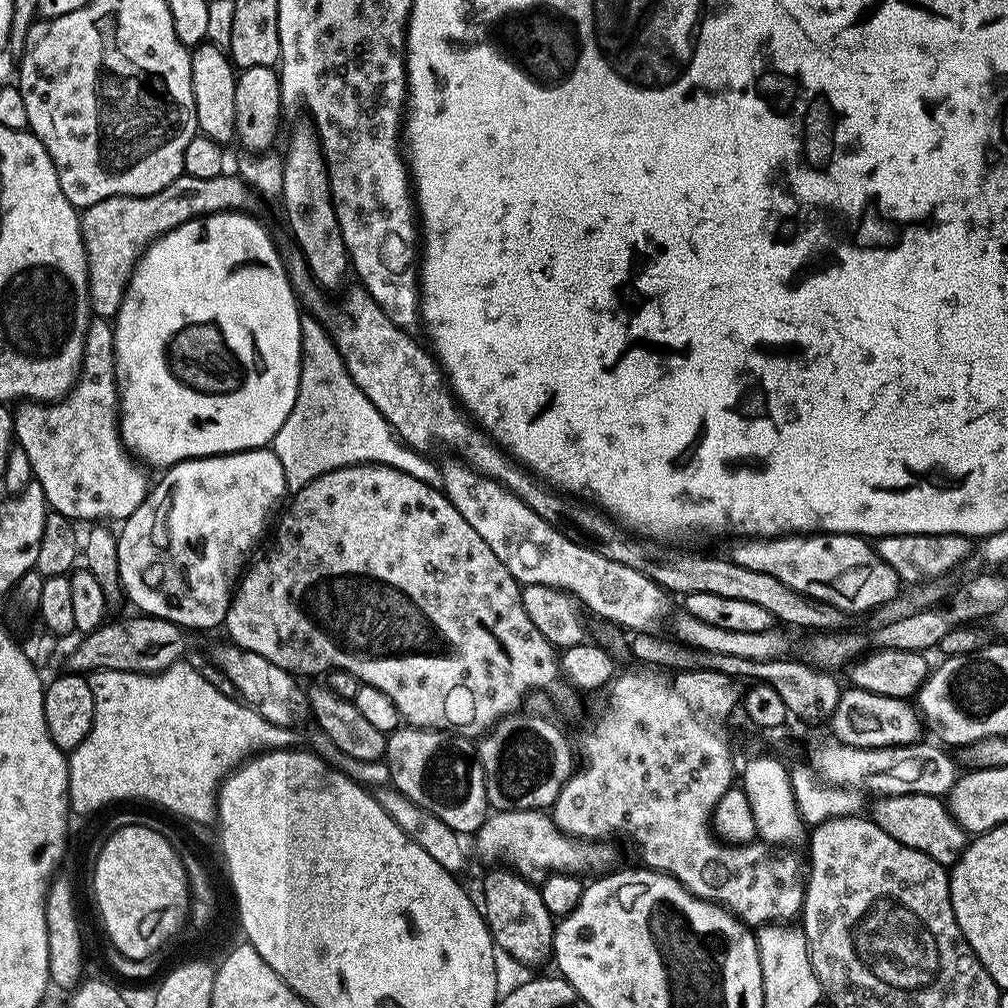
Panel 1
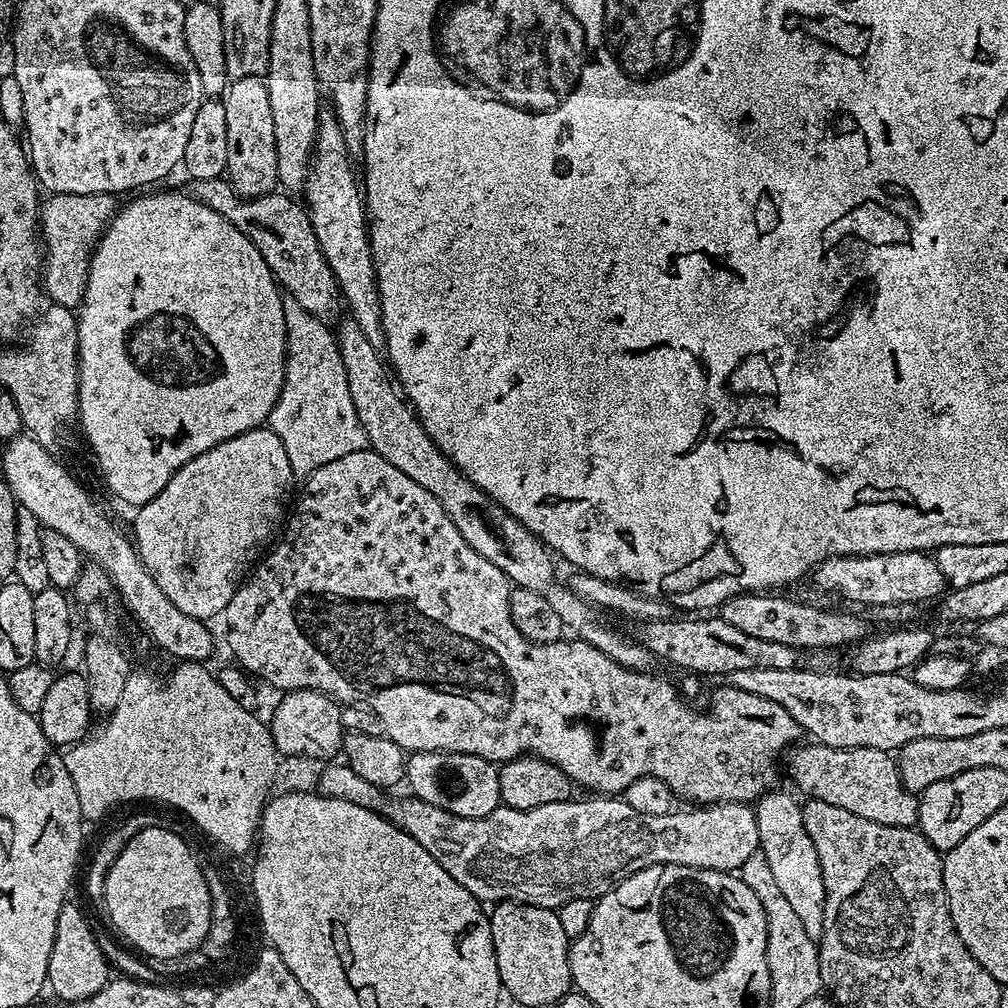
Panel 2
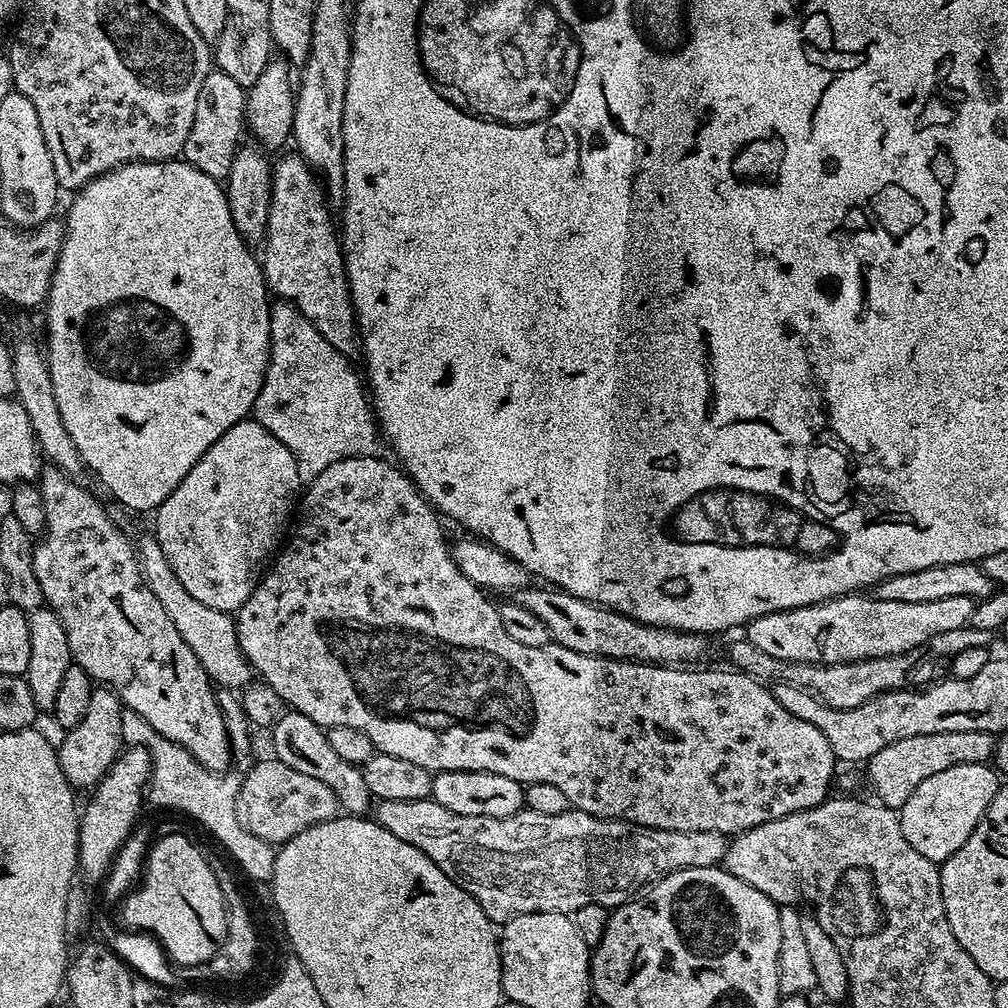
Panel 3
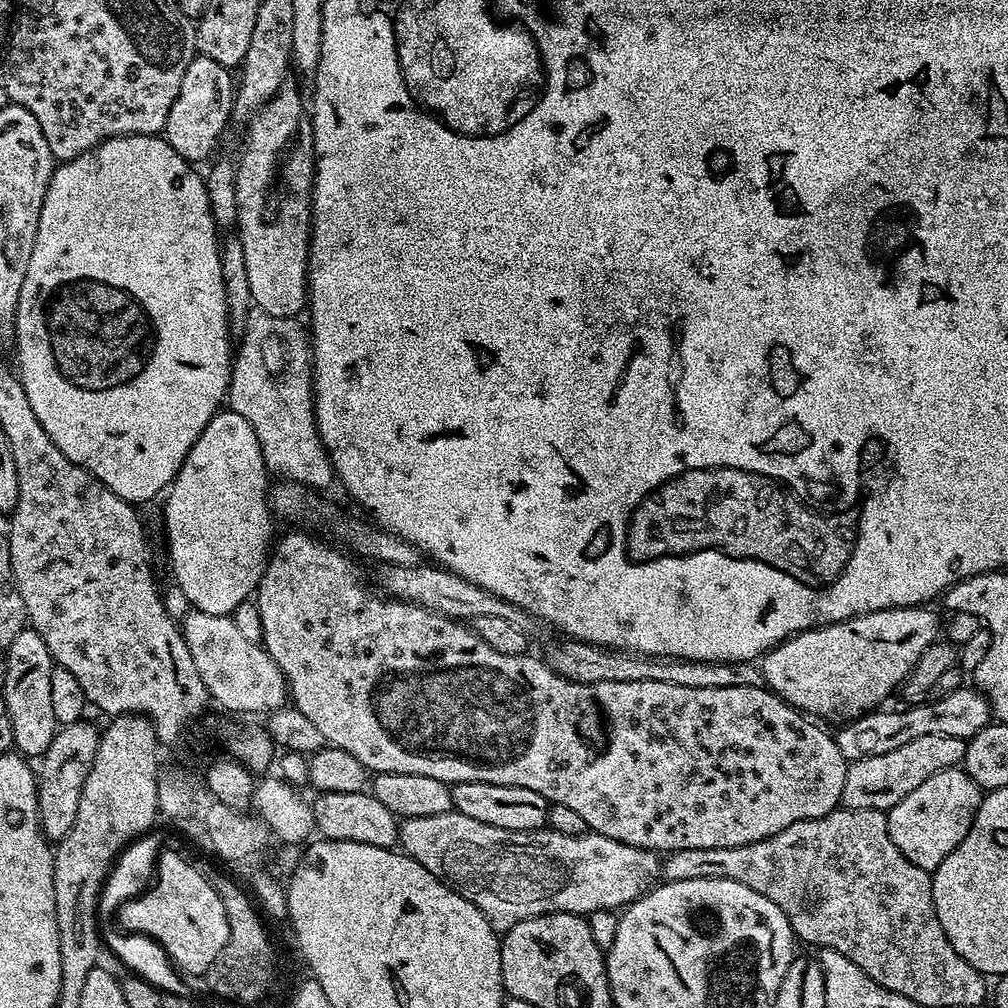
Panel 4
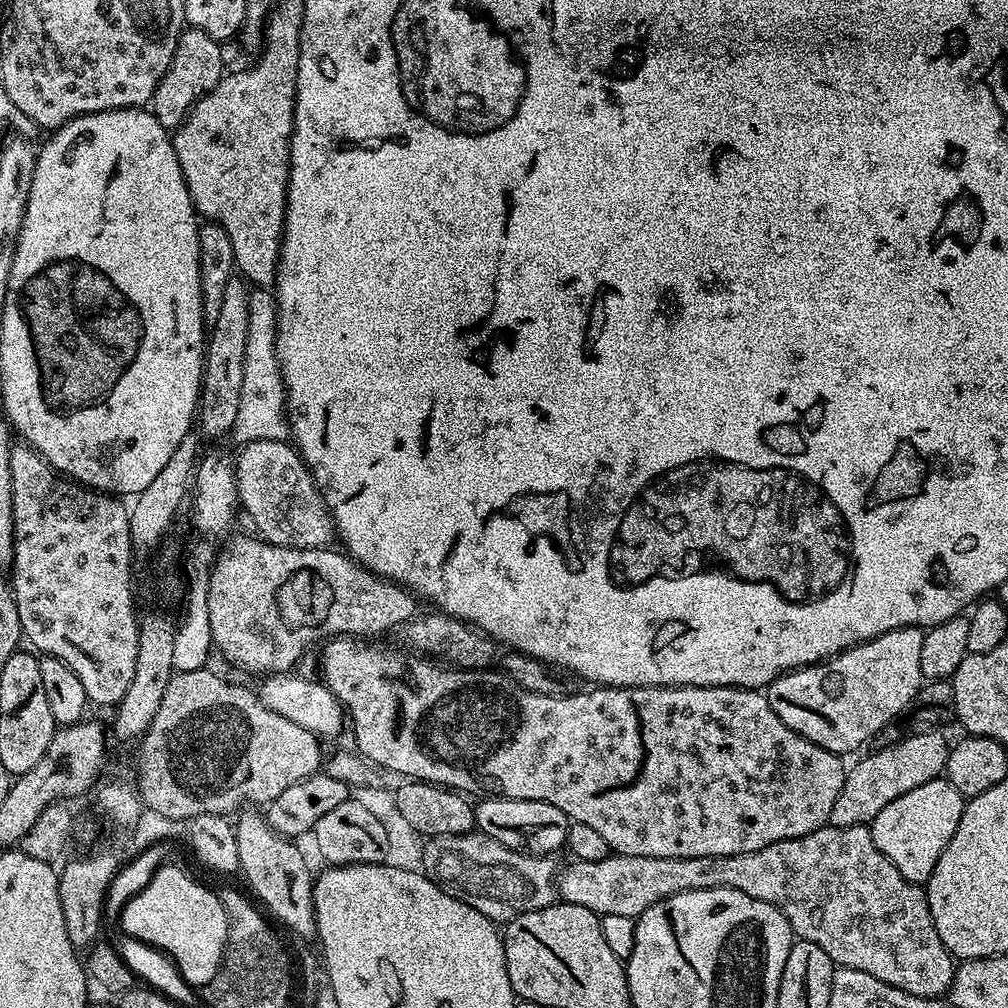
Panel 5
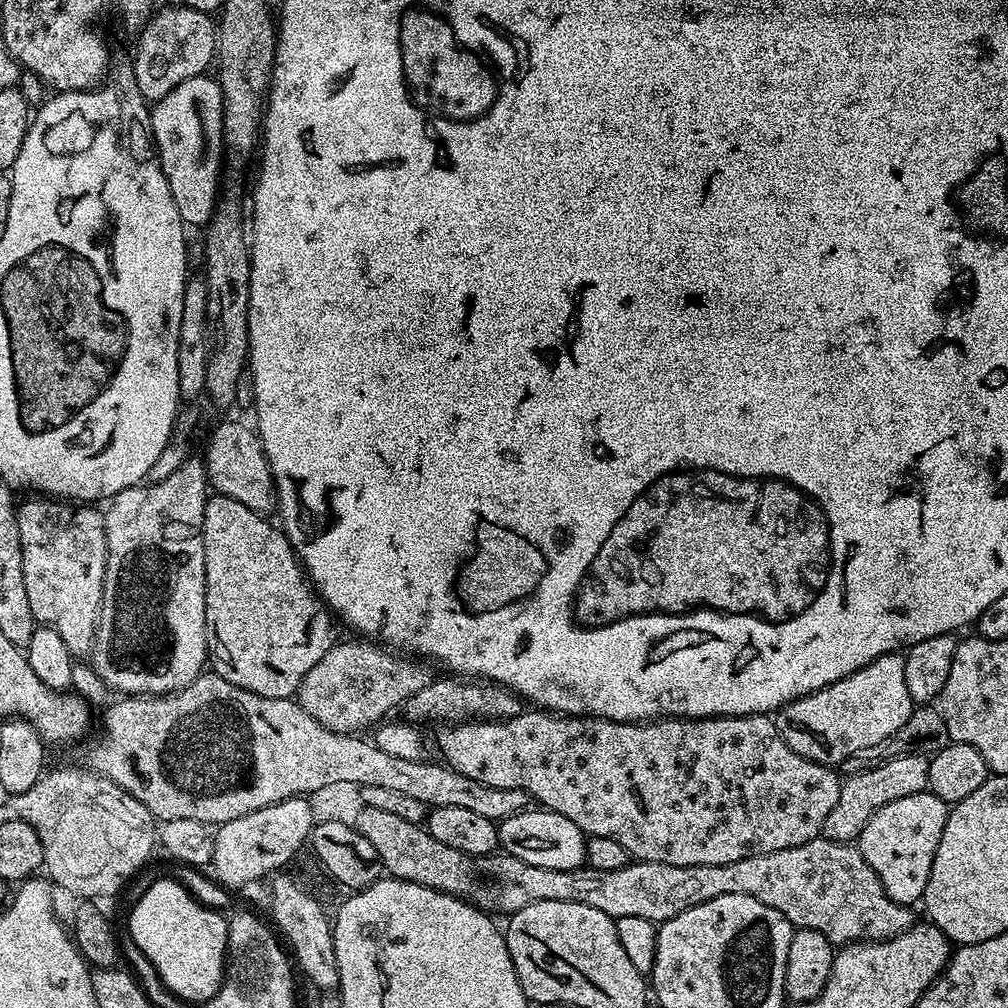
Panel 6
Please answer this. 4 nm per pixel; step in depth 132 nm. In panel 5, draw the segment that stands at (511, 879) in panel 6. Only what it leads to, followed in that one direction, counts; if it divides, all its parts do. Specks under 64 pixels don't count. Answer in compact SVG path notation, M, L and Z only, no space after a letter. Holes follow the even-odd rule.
M862 824L858 826L846 826L845 828L825 826L814 830L810 834L806 834L802 838L783 840L782 842L774 842L770 846L762 846L762 850L751 852L750 854L707 856L706 858L642 858L641 856L610 854L598 862L578 860L568 864L566 868L561 867L559 869L556 877L556 890L559 899L566 904L586 906L586 910L596 913L599 917L605 916L606 914L626 914L627 916L635 918L641 916L646 910L650 910L650 906L654 906L674 894L682 894L690 890L729 888L730 890L738 890L742 894L750 894L750 898L758 898L762 902L766 902L770 906L777 908L778 911L788 919L788 924L792 928L793 933L801 940L814 942L814 946L822 946L822 950L826 950L826 954L832 959L833 965L841 968L862 970L866 974L870 974L890 986L901 988L906 994L914 994L915 996L940 998L943 997L952 986L954 957L951 952L946 950L942 938L938 938L938 930L934 930L934 922L932 921L930 906L928 905L927 891L925 891L921 885L912 884L906 878L902 878L902 874L898 874L898 866L894 866L890 862L890 858L886 858L886 854L882 854L882 850L878 850L878 846L874 846L871 827Z

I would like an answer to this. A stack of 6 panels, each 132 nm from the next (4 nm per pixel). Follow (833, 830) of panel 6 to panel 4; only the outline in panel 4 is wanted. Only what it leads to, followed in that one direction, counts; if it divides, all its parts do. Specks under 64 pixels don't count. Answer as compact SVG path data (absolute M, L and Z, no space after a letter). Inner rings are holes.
M926 734L922 738L914 738L914 742L906 742L906 746L898 746L898 750L886 750L886 754L851 761L846 782L842 786L840 804L846 808L873 808L879 812L893 808L902 802L902 798L906 798L906 794L910 794L910 790L918 790L926 778L947 768L957 767L963 761L965 743L962 738L946 734Z

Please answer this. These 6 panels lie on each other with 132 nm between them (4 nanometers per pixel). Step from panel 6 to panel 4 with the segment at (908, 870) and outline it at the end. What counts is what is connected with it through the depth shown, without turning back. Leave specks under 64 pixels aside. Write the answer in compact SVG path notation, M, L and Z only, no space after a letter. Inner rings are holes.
M947 768L926 778L918 790L910 790L902 802L887 809L888 833L905 858L931 874L966 838L981 799L981 788L963 770Z

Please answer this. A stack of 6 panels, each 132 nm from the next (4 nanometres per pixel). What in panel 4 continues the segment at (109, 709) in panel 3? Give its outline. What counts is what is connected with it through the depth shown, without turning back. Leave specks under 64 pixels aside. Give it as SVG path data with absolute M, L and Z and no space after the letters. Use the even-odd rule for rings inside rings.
M84 718L73 724L65 724L38 758L34 771L40 831L49 841L59 842L70 830L70 826L74 826L78 814L78 802L82 798L82 786L90 774L94 754L100 745L100 733L99 727L87 724L87 719Z

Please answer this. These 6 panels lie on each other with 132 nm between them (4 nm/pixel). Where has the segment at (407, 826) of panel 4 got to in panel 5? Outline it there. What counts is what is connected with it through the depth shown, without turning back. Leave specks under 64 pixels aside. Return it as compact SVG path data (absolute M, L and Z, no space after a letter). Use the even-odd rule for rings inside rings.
M473 830L461 836L434 836L424 845L424 867L422 869L429 880L451 891L462 902L474 906L485 918L493 922L507 922L515 916L521 916L534 910L548 908L557 903L556 877L558 864L552 856L532 856L530 853L515 848L502 846L494 842L485 832Z

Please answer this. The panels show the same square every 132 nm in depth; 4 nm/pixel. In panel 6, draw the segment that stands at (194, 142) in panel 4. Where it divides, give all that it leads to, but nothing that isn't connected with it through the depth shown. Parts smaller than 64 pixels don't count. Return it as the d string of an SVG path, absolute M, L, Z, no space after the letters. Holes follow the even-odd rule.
M175 6L162 8L149 16L148 23L139 29L140 41L136 44L136 60L131 61L138 90L148 102L166 98L166 94L170 94L174 86L182 86L186 78L205 75L209 71L208 67L211 64L213 67L217 59L217 25L209 13Z

